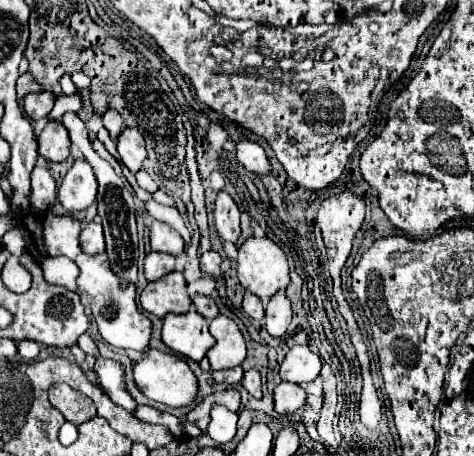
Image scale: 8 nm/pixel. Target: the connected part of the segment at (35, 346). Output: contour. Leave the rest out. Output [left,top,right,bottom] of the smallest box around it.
[16,339,42,361]

